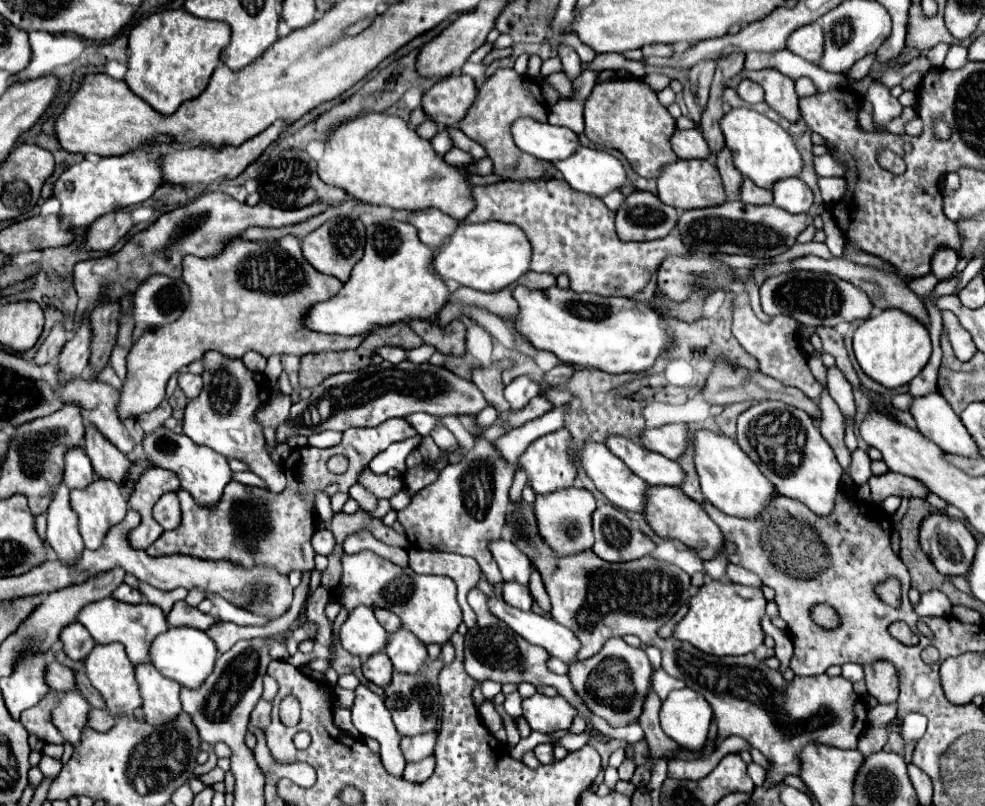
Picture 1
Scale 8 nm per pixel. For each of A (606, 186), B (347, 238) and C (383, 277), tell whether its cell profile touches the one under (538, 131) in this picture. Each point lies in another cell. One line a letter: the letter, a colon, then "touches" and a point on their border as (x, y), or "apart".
A: touches (569, 156)
B: apart
C: apart

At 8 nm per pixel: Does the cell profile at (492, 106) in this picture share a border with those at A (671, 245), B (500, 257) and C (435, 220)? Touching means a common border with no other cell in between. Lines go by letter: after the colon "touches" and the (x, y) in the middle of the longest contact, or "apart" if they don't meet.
A: touches (526, 180)
B: apart
C: apart

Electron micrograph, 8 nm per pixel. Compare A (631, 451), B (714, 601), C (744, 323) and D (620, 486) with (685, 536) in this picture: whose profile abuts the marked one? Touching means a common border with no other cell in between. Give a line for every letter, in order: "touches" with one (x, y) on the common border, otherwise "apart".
A: touches (665, 486)
B: apart
C: apart
D: touches (647, 499)

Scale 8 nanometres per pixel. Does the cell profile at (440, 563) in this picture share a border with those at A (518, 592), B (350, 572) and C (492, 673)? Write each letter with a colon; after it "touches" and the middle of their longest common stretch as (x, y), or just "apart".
A: apart
B: touches (442, 575)
C: touches (471, 608)

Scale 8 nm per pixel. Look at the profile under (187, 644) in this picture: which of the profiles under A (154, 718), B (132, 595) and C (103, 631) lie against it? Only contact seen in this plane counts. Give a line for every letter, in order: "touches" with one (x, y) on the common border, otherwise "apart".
A: touches (164, 675)
B: apart
C: touches (153, 641)

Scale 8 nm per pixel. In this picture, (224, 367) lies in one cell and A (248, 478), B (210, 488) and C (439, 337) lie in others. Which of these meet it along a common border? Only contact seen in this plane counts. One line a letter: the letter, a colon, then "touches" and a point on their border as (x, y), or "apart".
A: touches (260, 478)
B: touches (204, 445)
C: apart

